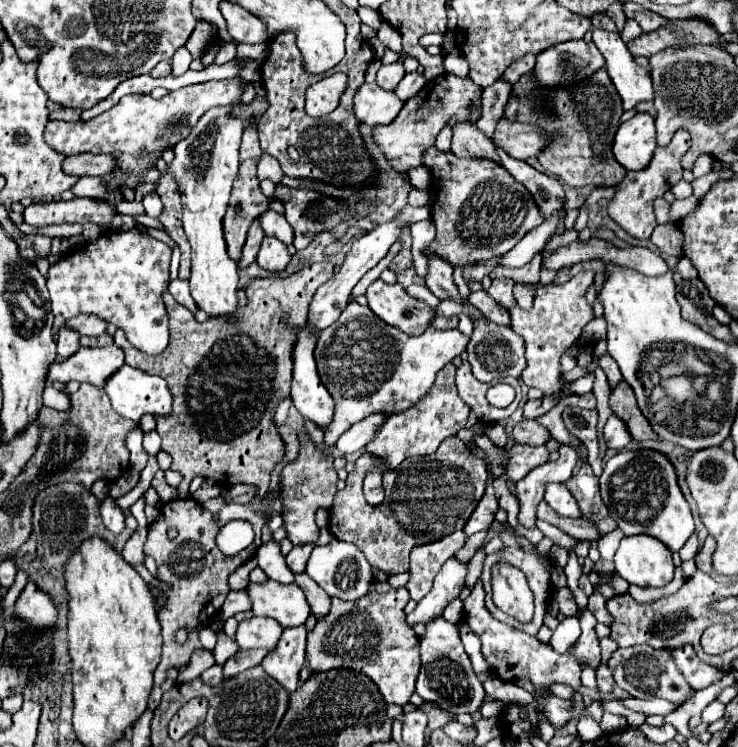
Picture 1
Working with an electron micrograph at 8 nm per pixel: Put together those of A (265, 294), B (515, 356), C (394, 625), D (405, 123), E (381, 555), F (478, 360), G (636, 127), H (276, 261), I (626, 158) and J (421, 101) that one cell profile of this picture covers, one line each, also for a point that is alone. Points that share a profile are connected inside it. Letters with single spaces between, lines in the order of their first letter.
A
B F
C
D J
E
G I
H

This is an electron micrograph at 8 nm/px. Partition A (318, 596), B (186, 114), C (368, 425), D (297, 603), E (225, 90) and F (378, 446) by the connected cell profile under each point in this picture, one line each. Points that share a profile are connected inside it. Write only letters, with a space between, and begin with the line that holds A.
A
B E
C
D
F

